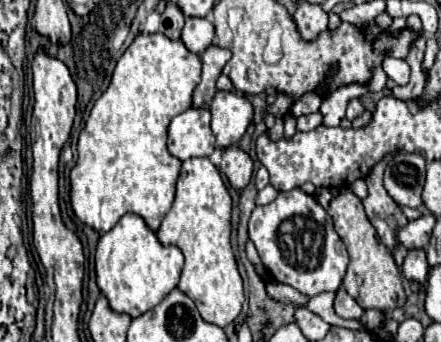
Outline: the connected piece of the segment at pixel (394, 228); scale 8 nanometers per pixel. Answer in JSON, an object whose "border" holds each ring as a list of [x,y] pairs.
{"border":[[[391,154],[385,156],[385,160],[381,160],[381,164],[373,166],[373,172],[369,172],[367,176],[367,188],[369,188],[369,196],[363,200],[365,212],[369,222],[375,226],[381,242],[393,250],[397,248],[397,232],[409,222],[403,212],[399,210],[399,206],[395,204],[395,200],[385,192],[383,188],[383,172],[387,162],[391,160]]]}

